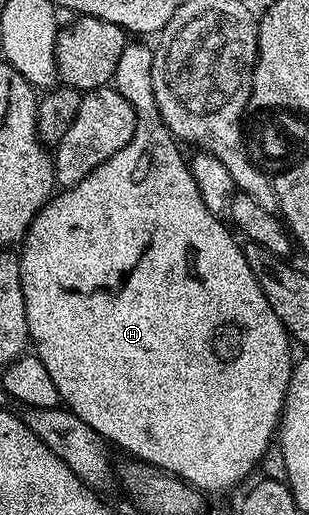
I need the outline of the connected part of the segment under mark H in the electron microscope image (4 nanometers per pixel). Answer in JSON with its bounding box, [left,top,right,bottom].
[18,41,293,495]

